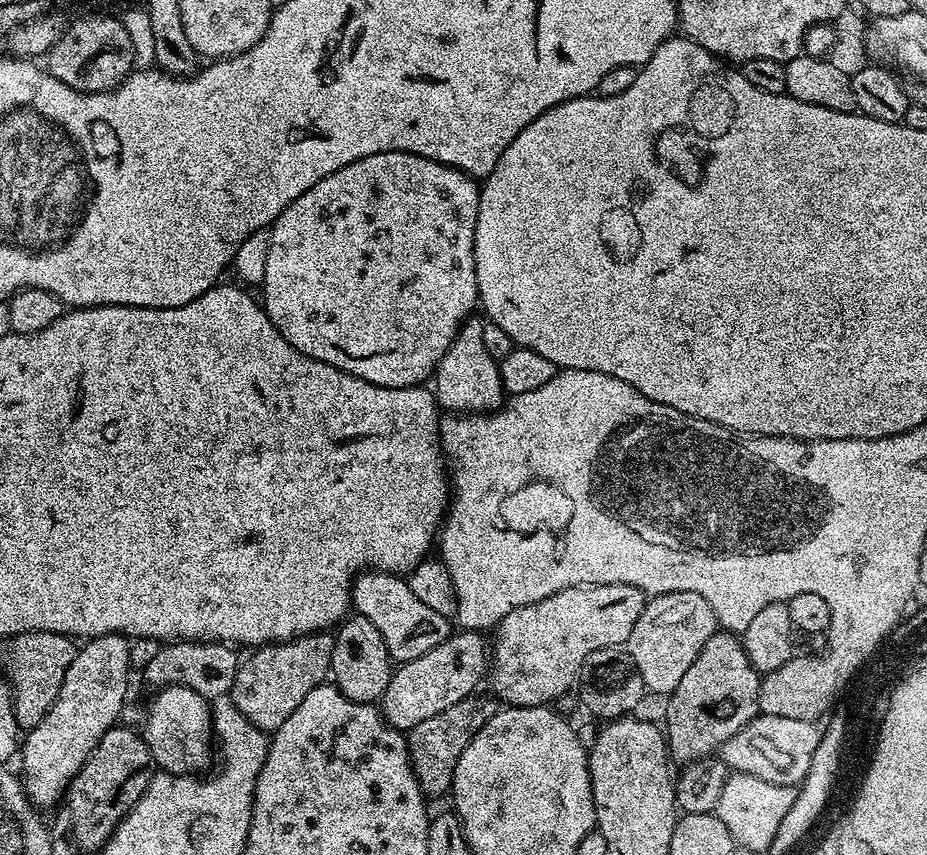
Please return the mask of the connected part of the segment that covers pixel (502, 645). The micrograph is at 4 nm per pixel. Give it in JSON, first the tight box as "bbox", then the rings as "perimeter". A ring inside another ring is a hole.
{"bbox":[490,584,646,708],"perimeter":[[[589,584],[579,588],[567,588],[558,594],[542,598],[542,602],[512,608],[494,629],[496,645],[490,648],[491,695],[497,701],[513,708],[542,708],[551,705],[551,700],[573,691],[582,666],[594,650],[619,648],[627,645],[630,630],[642,614],[646,603],[645,593],[625,584]]]}

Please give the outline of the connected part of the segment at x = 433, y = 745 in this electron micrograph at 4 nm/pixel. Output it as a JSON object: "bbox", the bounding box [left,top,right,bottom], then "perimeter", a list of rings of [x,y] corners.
{"bbox":[407,695,498,797],"perimeter":[[[473,695],[462,702],[454,702],[450,710],[442,710],[442,714],[434,714],[434,718],[426,718],[426,722],[418,722],[407,733],[408,762],[412,771],[416,773],[416,781],[420,784],[420,791],[425,797],[440,796],[449,791],[452,786],[454,766],[466,750],[468,743],[482,730],[485,722],[498,710],[498,704],[491,695]]]}

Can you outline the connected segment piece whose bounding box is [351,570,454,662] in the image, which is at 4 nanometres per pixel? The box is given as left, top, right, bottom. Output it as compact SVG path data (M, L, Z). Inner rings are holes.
M365 570L361 572L352 582L351 607L359 615L365 616L370 622L374 622L374 626L378 629L378 634L382 634L382 638L386 642L386 650L389 657L396 662L413 660L430 650L434 650L434 646L438 646L446 637L453 635L454 632L449 617L438 614L435 610L430 610L430 606L423 604L415 596L414 590L410 590L407 579L400 574L381 572L379 570Z

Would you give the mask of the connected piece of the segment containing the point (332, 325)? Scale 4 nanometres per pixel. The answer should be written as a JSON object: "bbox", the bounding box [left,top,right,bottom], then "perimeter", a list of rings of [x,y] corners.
{"bbox":[262,152,480,388],"perimeter":[[[379,152],[378,154],[370,154],[358,162],[350,162],[350,166],[342,166],[342,170],[334,170],[334,174],[322,178],[322,182],[310,186],[310,190],[306,190],[306,194],[294,198],[294,202],[290,202],[290,206],[286,206],[282,210],[280,217],[270,225],[270,254],[266,254],[266,274],[264,275],[262,285],[262,291],[264,291],[264,300],[262,296],[264,313],[268,316],[269,322],[282,334],[282,338],[286,338],[286,342],[290,342],[290,346],[294,346],[299,352],[306,354],[310,358],[326,362],[338,370],[349,372],[366,382],[377,384],[378,386],[386,386],[387,388],[410,388],[423,385],[425,383],[424,379],[427,376],[429,379],[435,373],[438,362],[446,354],[450,342],[454,342],[454,338],[464,324],[464,321],[473,315],[480,298],[478,294],[478,282],[476,281],[476,271],[474,270],[474,226],[478,222],[479,201],[480,184],[473,177],[467,176],[466,173],[460,171],[458,168],[451,168],[449,164],[434,162],[430,158],[415,156],[412,152]]]}

